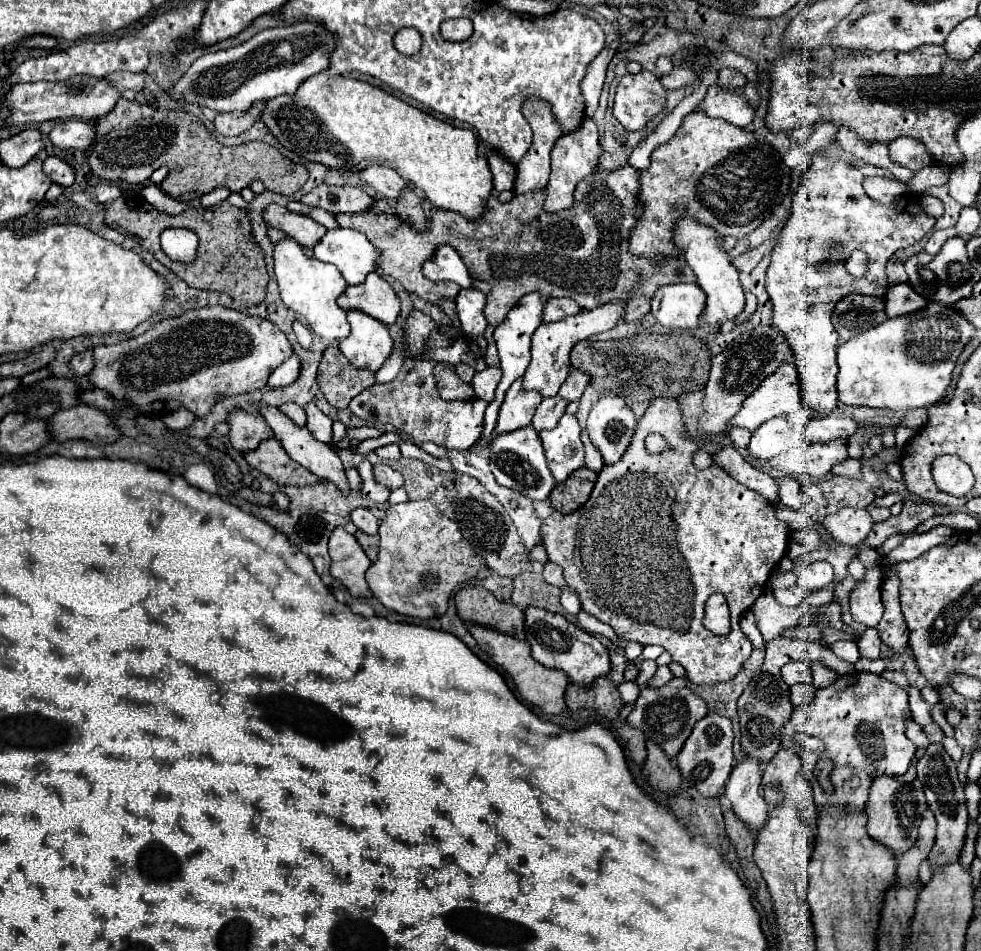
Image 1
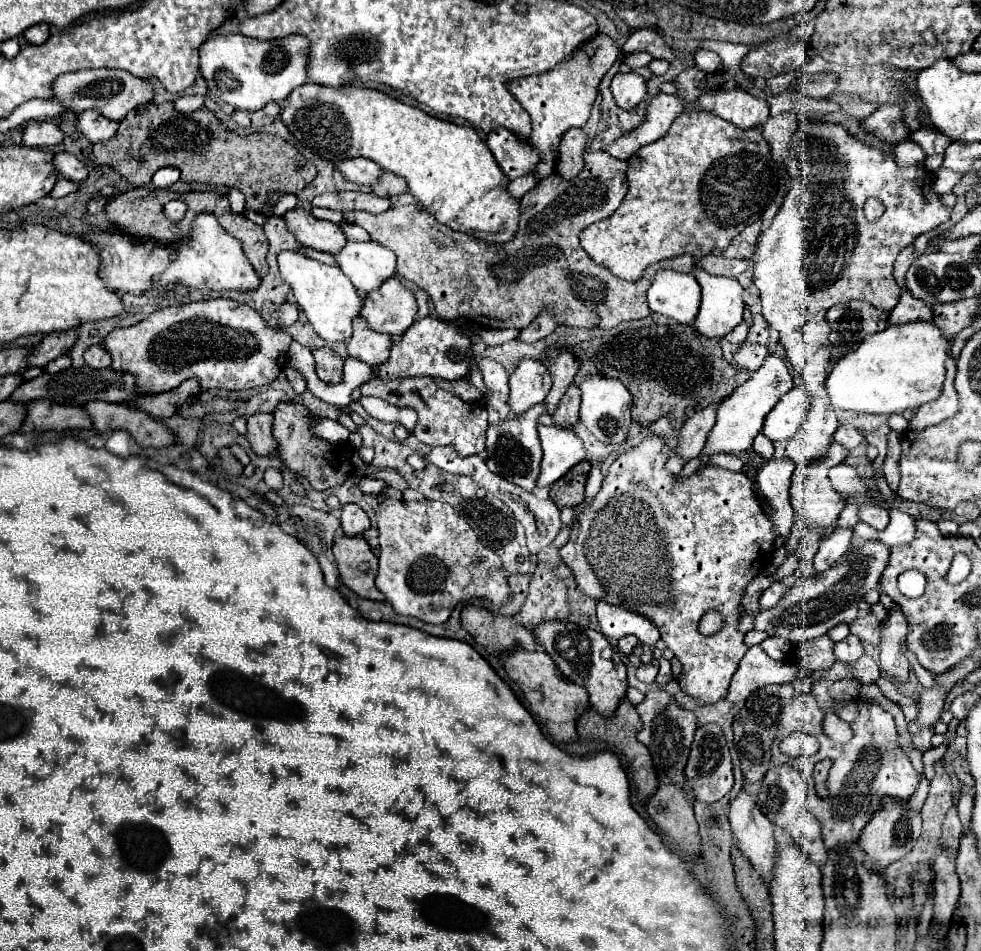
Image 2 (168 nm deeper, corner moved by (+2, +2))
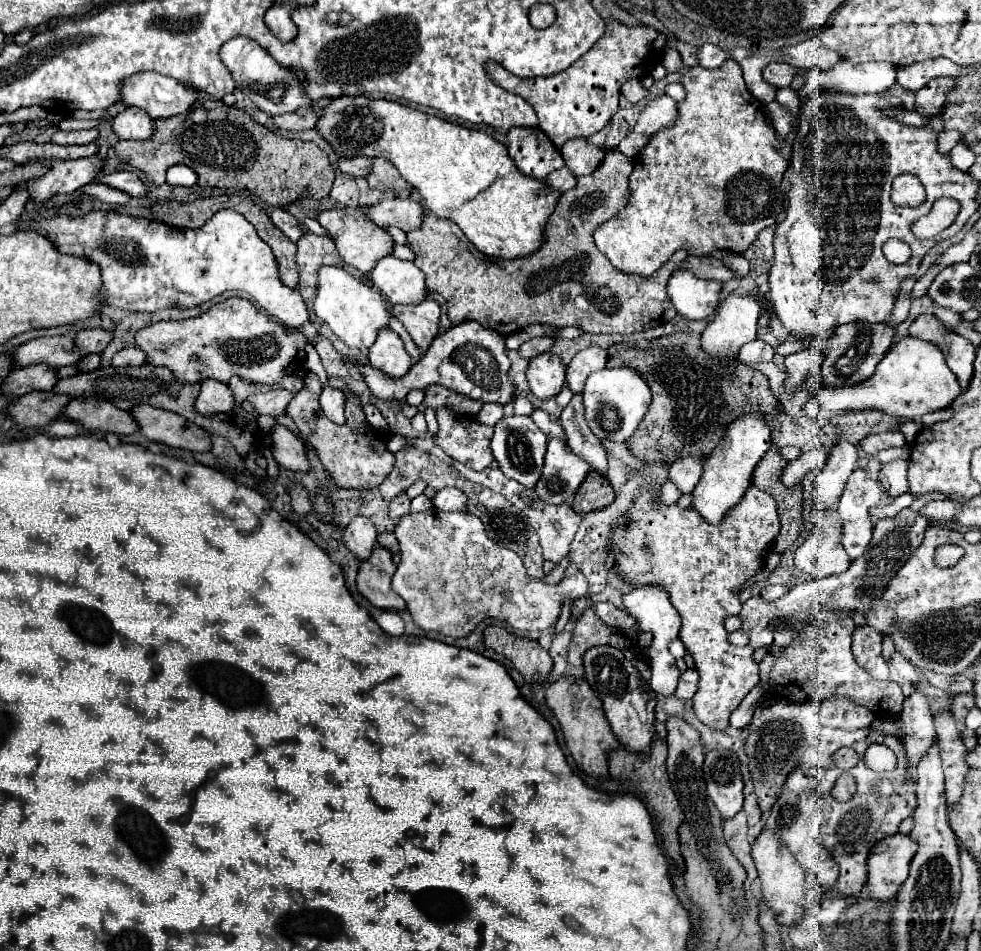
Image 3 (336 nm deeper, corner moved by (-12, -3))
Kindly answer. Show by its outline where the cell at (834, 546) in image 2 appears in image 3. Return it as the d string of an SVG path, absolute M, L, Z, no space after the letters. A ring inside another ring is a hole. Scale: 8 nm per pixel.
M854 470L838 504L842 520L842 546L850 558L858 558L866 550L874 528L868 510L876 506L880 498L880 482L872 480L866 470Z

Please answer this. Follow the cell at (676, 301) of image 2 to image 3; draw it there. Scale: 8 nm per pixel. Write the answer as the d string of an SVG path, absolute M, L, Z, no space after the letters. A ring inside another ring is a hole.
M678 270L668 280L668 294L680 316L690 320L704 320L720 304L722 282L702 280L690 272Z

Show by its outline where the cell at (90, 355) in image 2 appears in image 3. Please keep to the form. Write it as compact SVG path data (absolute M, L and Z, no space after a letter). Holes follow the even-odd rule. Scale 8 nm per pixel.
M128 346L120 352L116 352L112 358L112 366L140 366L144 362L146 362L146 354L142 350L138 350L136 346Z

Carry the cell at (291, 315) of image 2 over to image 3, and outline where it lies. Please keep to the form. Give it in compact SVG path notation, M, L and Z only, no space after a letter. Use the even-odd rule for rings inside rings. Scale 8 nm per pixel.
M90 210L82 216L56 214L52 218L30 222L24 230L42 234L62 254L72 254L96 262L102 272L102 288L98 298L108 306L122 308L126 312L156 312L160 308L172 306L194 308L210 302L224 292L244 292L288 328L300 328L310 320L310 314L298 290L288 288L280 282L276 256L272 254L270 246L258 236L254 226L234 210L220 210L202 228L196 230L176 230L154 218L134 218L128 214L118 214L114 210Z

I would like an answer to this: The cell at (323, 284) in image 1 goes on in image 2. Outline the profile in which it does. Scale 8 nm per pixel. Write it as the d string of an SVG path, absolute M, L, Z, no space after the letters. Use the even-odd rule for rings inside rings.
M282 251L278 255L278 267L282 281L292 289L298 307L304 311L314 331L328 343L350 339L352 319L360 313L362 307L362 299L358 297L350 279L338 267L308 259L296 251Z

